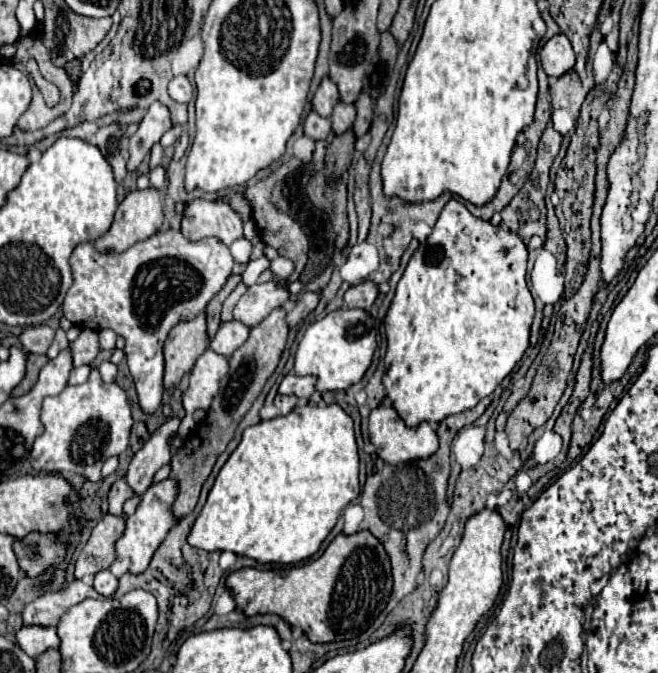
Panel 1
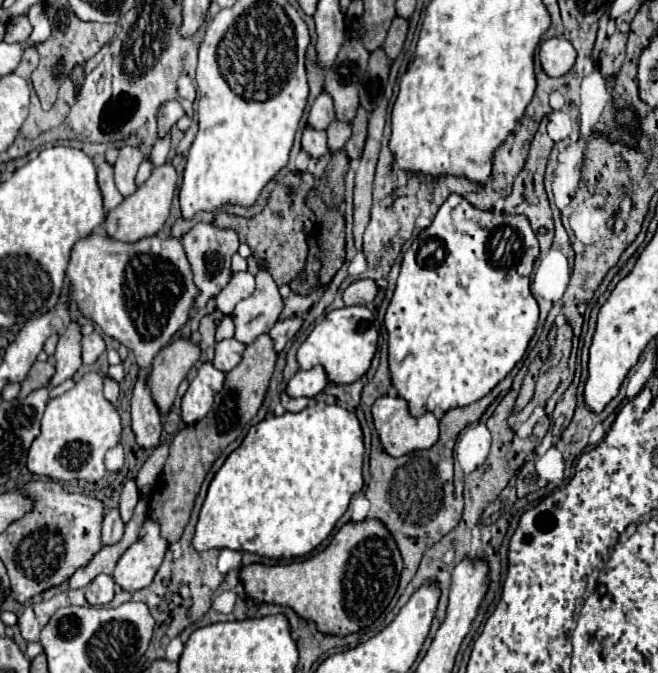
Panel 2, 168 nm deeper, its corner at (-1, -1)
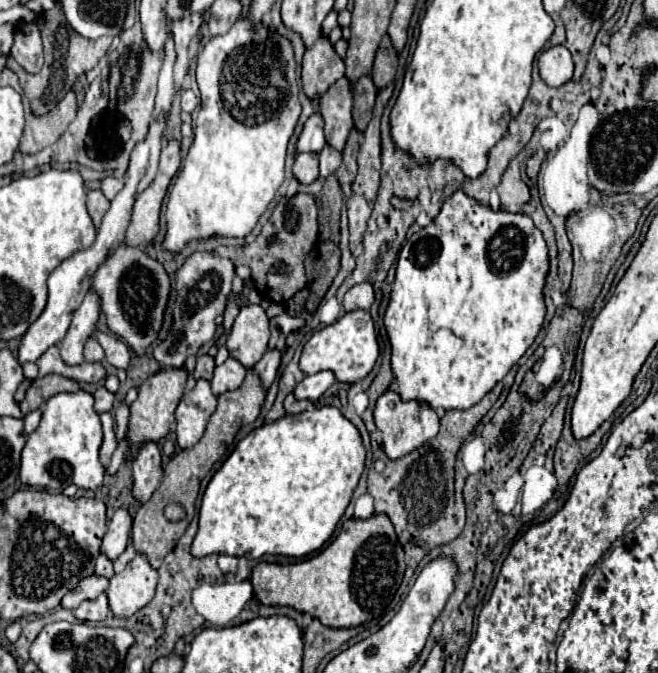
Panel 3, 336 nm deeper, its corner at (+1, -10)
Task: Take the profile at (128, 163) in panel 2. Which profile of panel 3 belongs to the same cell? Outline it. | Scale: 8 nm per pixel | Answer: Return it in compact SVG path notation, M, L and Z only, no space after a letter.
M105 177L101 183L101 191L105 193L107 199L113 199L123 189L123 185L125 185L125 181L119 177Z

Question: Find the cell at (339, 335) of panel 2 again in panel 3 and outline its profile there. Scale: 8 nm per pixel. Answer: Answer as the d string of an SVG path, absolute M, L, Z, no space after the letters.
M351 311L345 313L341 319L337 319L335 323L313 333L313 337L303 347L299 369L305 375L331 369L339 383L357 383L371 373L377 357L379 357L379 345L369 311Z

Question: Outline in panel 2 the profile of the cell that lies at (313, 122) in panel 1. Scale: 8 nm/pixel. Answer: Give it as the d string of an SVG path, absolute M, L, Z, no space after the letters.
M305 128L303 130L303 138L301 138L303 150L311 156L311 158L321 158L329 152L327 148L327 134L321 130L313 130L313 128Z

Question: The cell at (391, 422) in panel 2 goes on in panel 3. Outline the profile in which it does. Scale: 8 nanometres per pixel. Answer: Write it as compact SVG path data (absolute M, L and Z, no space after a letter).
M385 391L379 397L373 417L375 417L377 429L383 435L383 449L389 459L399 459L403 455L409 455L411 451L431 441L439 433L439 417L435 411L415 401L401 401L401 397L395 391Z

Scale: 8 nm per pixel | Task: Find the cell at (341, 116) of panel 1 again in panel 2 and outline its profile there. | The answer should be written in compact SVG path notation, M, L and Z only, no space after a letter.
M331 122L329 128L325 130L327 132L327 146L331 152L337 152L337 150L343 150L349 136L351 136L351 126L347 122Z

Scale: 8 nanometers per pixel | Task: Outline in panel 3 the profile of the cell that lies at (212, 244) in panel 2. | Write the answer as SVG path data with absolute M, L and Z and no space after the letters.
M209 251L191 253L181 269L177 271L177 297L173 307L173 327L159 345L153 349L153 357L161 363L163 369L183 367L189 355L197 355L199 347L213 339L215 335L215 317L223 313L227 295L231 293L231 281L235 277L235 265L227 257L219 257Z

